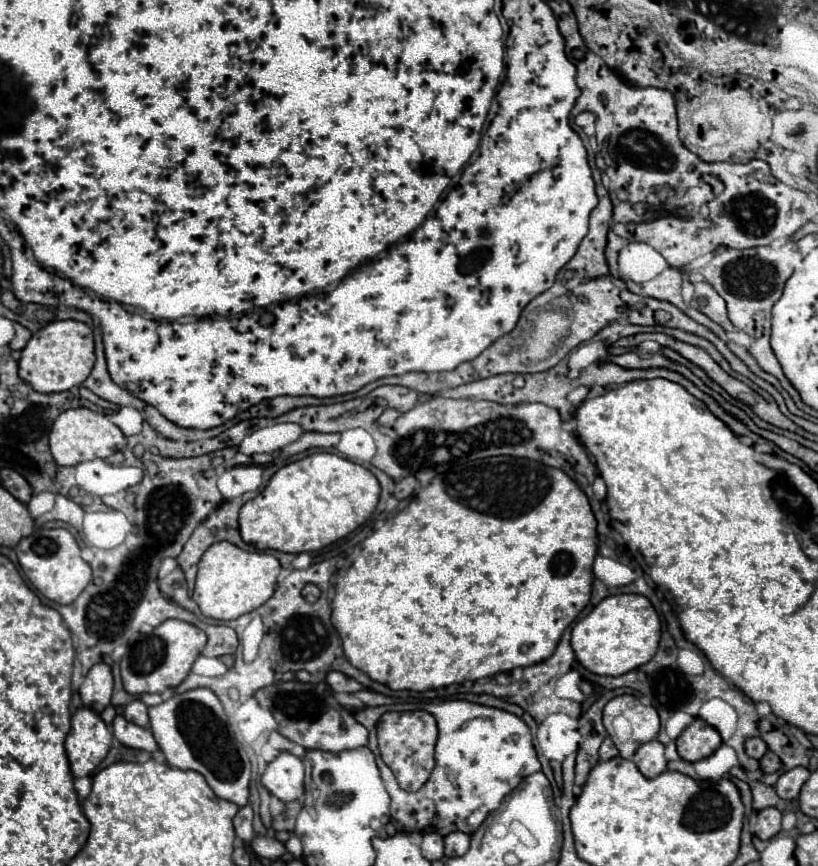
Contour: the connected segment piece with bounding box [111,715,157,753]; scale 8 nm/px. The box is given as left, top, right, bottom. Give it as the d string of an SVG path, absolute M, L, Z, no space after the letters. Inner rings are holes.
M117 715L113 719L111 729L113 729L115 739L119 739L123 745L127 745L131 749L141 749L141 751L149 751L149 753L157 749L157 743L153 739L151 729L139 727L139 725L127 721L123 715Z

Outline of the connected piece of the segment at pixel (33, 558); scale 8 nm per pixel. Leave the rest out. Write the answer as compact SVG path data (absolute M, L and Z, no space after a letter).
M63 527L35 529L29 537L19 541L15 553L31 585L35 585L37 591L41 591L47 599L55 603L69 605L87 587L91 579L91 567L81 559L81 551L75 537Z

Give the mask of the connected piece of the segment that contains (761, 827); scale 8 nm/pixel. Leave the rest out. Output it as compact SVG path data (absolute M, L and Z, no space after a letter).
M767 807L757 813L757 823L755 823L755 835L759 839L771 839L781 831L781 811L775 807Z

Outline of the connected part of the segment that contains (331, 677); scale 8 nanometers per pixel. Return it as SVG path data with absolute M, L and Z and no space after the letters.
M331 671L331 673L327 675L327 679L325 679L325 681L333 687L333 691L355 693L355 691L359 691L359 689L361 689L361 685L359 685L355 679L351 679L351 677L347 677L347 675L339 673L339 671Z

